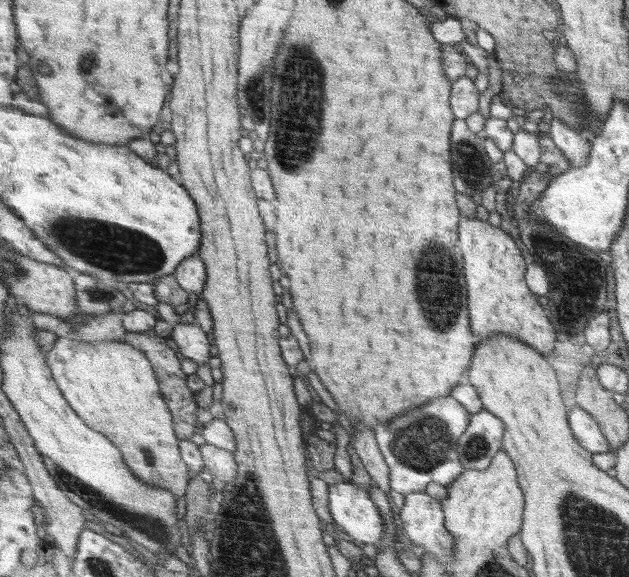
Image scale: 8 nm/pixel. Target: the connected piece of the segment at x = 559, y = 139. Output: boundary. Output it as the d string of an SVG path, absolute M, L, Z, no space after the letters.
M557 117L553 118L549 129L550 138L562 150L562 154L570 162L571 169L583 165L592 148L592 141L588 142L583 135L579 135Z

